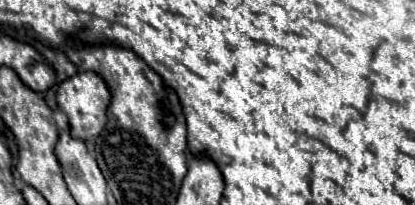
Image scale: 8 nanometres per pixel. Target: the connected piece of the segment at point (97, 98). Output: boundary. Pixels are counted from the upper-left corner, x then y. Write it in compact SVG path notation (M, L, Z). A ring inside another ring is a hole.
M79 71L77 75L65 79L57 89L57 107L69 117L69 133L75 139L87 141L101 133L103 125L107 123L107 107L111 101L111 93L107 89L107 83L93 71Z

